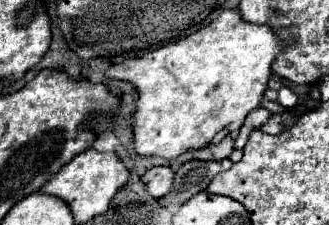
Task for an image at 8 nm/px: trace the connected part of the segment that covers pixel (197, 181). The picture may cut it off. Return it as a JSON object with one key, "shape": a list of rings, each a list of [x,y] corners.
{"shape":[[[226,158],[222,162],[200,162],[200,160],[192,160],[182,164],[176,170],[174,176],[174,184],[170,188],[170,194],[166,194],[164,198],[160,198],[160,206],[168,206],[168,204],[184,204],[188,202],[194,194],[202,192],[208,188],[210,180],[224,172],[230,170],[232,162]]]}

